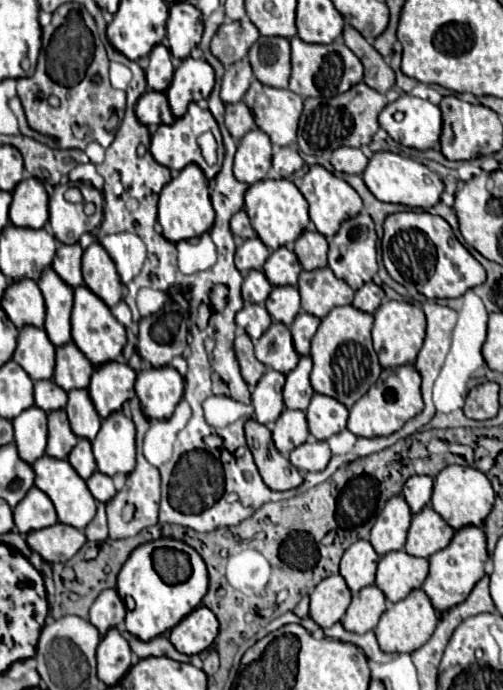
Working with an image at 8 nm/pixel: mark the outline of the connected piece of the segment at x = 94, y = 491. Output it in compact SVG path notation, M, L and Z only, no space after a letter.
M95 471L89 479L87 479L87 485L89 485L89 491L91 495L101 501L101 503L107 503L113 495L115 495L115 487L113 487L113 481L109 475L103 475L99 471Z

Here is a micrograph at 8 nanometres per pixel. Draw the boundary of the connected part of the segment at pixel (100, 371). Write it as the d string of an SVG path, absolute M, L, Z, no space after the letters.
M107 361L103 365L97 365L91 383L89 383L89 395L95 403L97 413L105 419L111 411L119 411L131 395L135 395L135 377L137 373L127 365L119 361Z

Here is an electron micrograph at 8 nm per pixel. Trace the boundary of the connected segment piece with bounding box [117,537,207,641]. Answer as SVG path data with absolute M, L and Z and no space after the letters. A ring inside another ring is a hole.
M162 537L139 545L129 555L129 559L125 561L117 577L117 593L121 597L131 595L135 599L135 609L127 611L127 617L125 617L127 631L143 641L149 641L157 635L169 633L185 615L189 615L201 603L201 599L207 593L207 567L196 550L185 542ZM157 548L172 548L190 556L191 575L187 581L175 583L175 585L163 583L163 579L159 577L159 573L153 569L153 563L151 563L151 551Z

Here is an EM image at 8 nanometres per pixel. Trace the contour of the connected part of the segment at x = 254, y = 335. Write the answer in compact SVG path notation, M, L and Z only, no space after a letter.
M247 303L235 317L235 323L247 331L251 339L259 339L271 325L271 317L263 305Z

